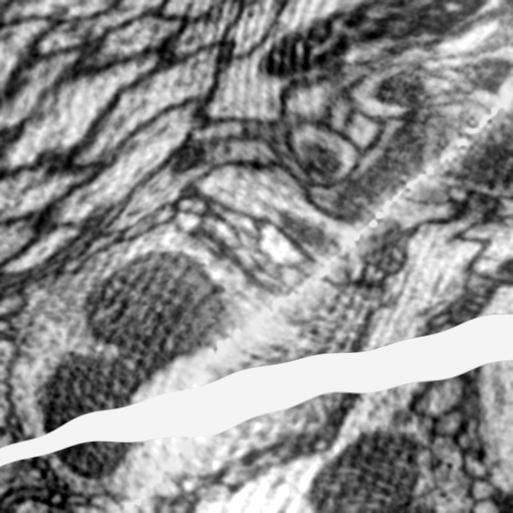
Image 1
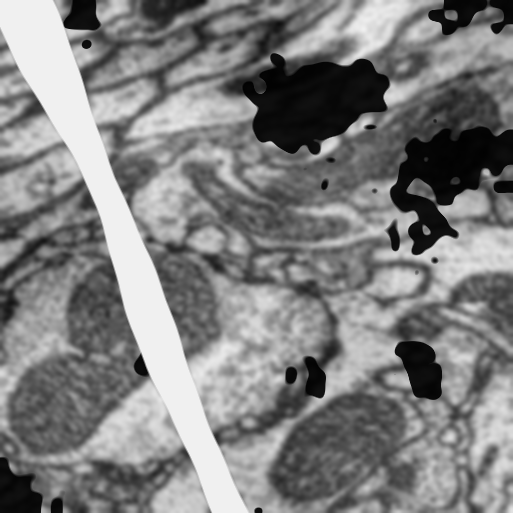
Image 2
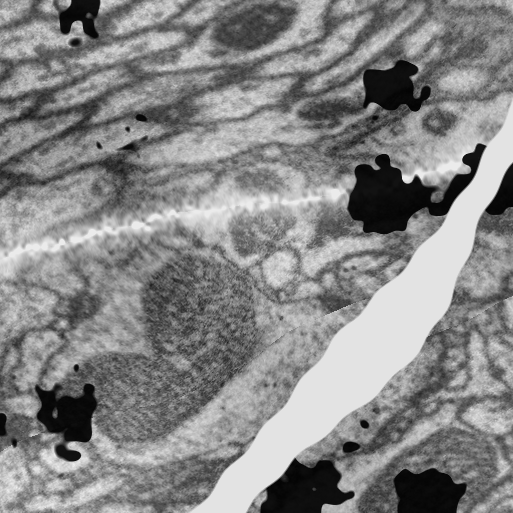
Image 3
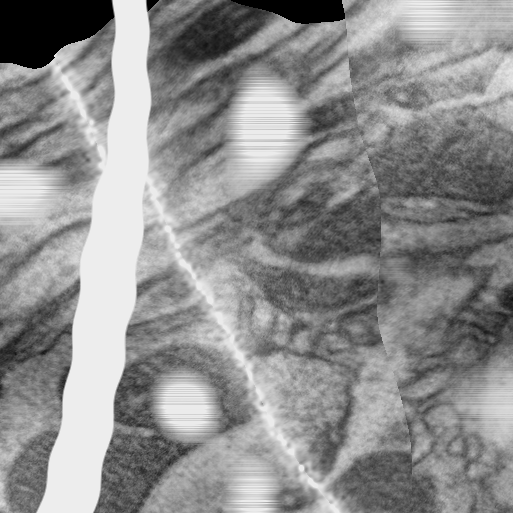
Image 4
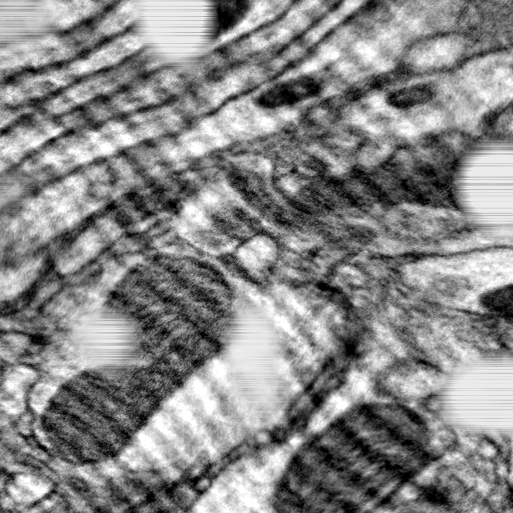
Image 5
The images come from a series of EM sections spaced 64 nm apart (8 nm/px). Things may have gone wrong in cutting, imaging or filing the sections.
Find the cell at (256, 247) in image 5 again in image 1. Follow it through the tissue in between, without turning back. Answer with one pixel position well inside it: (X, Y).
(280, 249)

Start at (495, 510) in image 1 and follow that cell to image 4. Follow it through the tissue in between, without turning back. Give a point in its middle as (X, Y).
(474, 471)

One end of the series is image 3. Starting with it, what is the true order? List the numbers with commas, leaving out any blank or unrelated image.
3, 5, 2, 4, 1

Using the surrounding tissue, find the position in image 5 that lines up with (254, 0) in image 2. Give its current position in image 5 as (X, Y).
(279, 14)

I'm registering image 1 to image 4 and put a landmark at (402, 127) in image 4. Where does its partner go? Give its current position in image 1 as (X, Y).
(392, 129)

